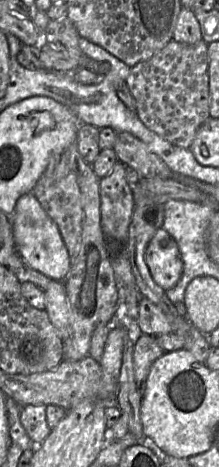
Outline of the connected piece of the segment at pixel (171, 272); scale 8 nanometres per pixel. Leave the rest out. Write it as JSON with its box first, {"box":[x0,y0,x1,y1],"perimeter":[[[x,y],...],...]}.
{"box":[145,228,183,291],"perimeter":[[[159,228],[145,250],[145,261],[154,282],[164,291],[173,288],[183,272],[183,261],[177,242]]]}

